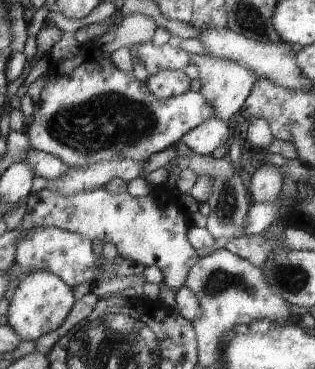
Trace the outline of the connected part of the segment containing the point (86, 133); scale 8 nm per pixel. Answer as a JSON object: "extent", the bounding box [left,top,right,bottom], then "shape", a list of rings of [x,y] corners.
{"extent":[27,42,215,168],"shape":[[[94,42],[82,44],[74,58],[55,64],[56,73],[50,67],[45,73],[49,79],[33,110],[27,136],[32,150],[58,156],[74,168],[85,168],[89,164],[99,164],[116,158],[145,162],[155,153],[162,152],[170,145],[181,141],[186,133],[198,127],[203,121],[215,117],[214,107],[199,91],[189,89],[176,97],[156,98],[148,89],[146,82],[136,79],[133,72],[119,71],[112,64],[110,55],[96,49]]]}

